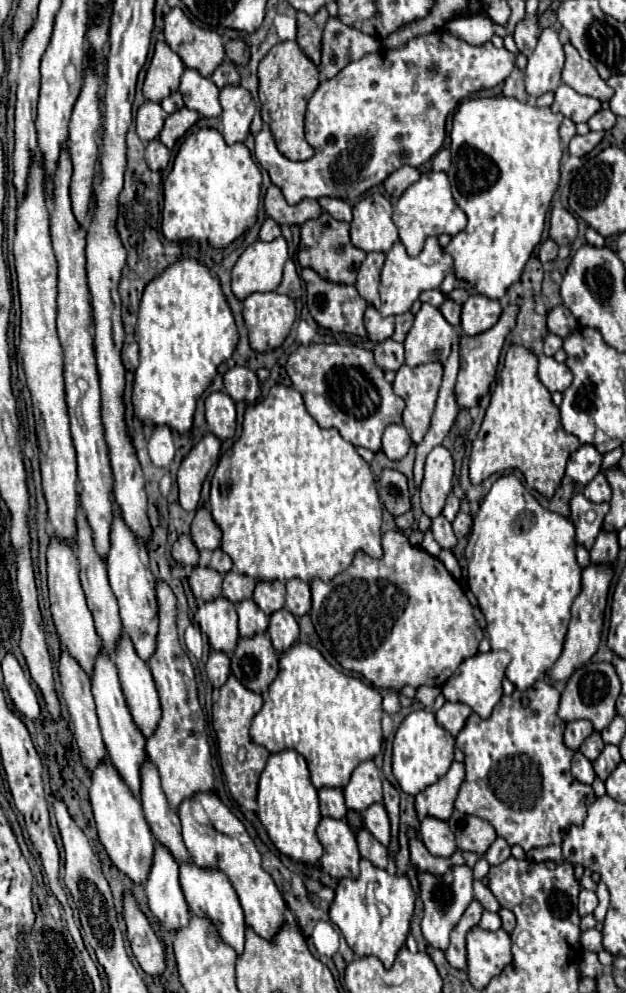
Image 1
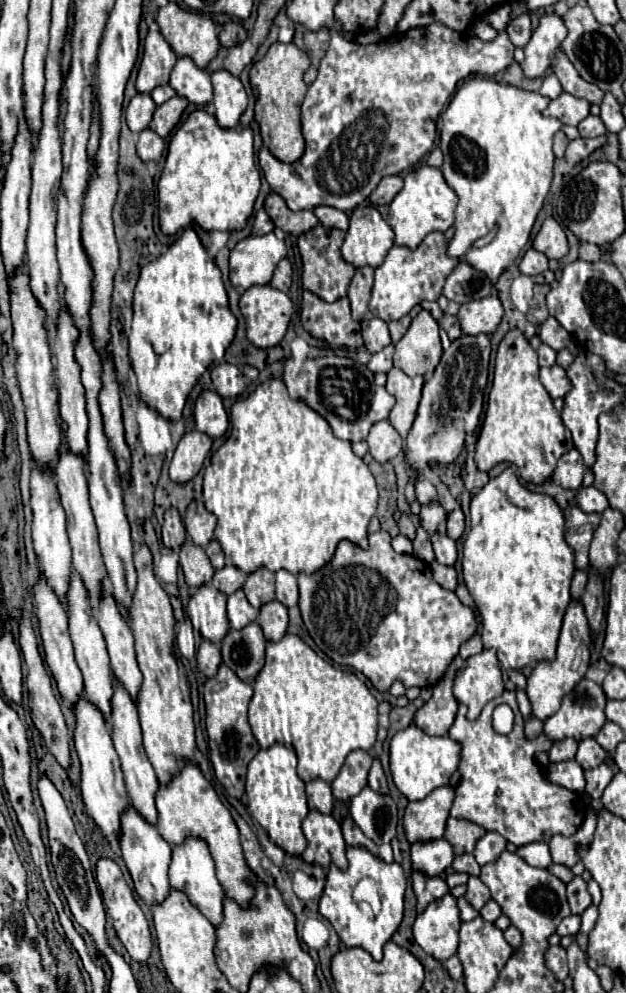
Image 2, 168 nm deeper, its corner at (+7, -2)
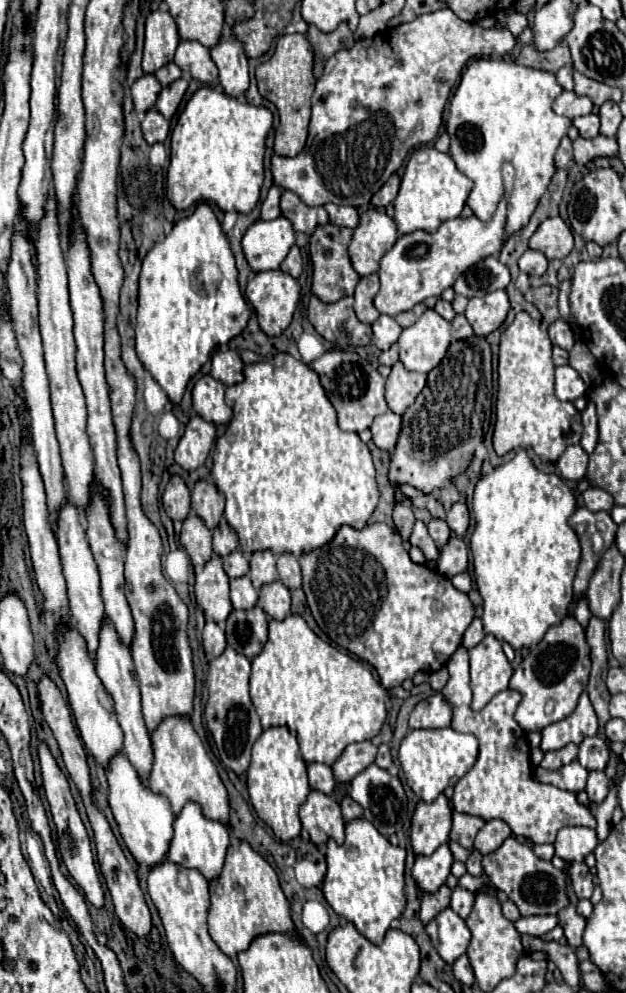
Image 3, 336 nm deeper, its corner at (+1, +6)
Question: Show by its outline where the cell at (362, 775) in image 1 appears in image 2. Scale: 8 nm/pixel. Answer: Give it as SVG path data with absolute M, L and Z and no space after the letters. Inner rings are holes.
M353 751L347 755L343 769L331 783L337 801L351 801L361 789L367 787L367 775L371 769L371 755L367 751Z

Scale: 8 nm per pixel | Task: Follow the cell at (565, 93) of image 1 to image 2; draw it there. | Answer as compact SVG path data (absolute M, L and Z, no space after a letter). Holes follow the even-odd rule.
M561 93L557 99L549 103L549 107L543 111L545 117L555 117L563 125L579 125L589 115L589 101L575 97L571 93Z

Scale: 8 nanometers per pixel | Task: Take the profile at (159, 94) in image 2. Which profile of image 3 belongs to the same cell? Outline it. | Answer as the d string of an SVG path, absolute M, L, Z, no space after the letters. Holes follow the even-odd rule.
M171 63L171 65L163 65L163 69L155 71L155 77L157 77L159 83L165 87L165 85L169 85L171 81L175 81L175 79L181 77L181 69L179 69L175 63Z

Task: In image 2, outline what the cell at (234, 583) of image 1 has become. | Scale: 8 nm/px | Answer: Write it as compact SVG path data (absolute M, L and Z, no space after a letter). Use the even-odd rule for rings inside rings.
M225 565L223 569L219 569L219 571L215 571L215 575L213 575L213 587L217 589L217 591L221 591L223 595L233 595L237 589L241 589L243 587L243 583L245 583L245 573L243 571L239 571L237 567L233 567L233 565Z

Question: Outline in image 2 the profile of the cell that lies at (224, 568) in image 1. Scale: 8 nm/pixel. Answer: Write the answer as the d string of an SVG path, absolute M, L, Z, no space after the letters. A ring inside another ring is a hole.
M211 541L211 543L207 545L205 553L207 553L207 557L209 557L209 561L211 561L211 565L213 565L215 569L221 569L221 567L225 565L225 555L223 555L223 551L221 551L221 547L219 547L217 541Z

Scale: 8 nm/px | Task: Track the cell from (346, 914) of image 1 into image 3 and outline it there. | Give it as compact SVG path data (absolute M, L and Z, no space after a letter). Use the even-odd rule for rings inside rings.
M367 819L345 823L345 835L343 845L327 841L327 875L323 881L323 895L337 915L351 921L359 933L379 945L391 921L405 909L405 851L401 847L393 847Z

